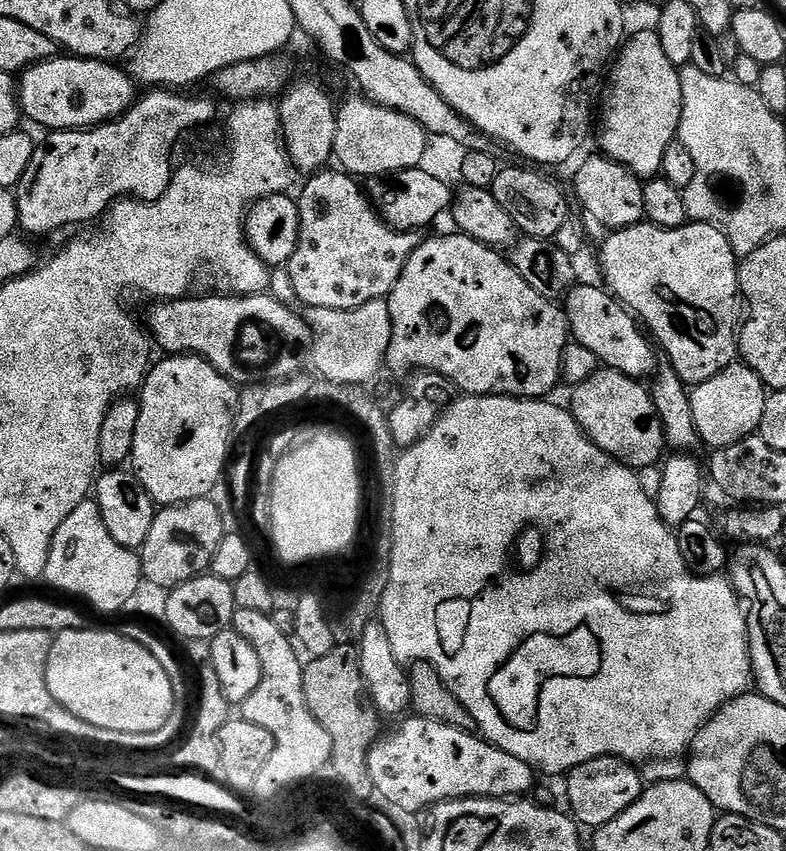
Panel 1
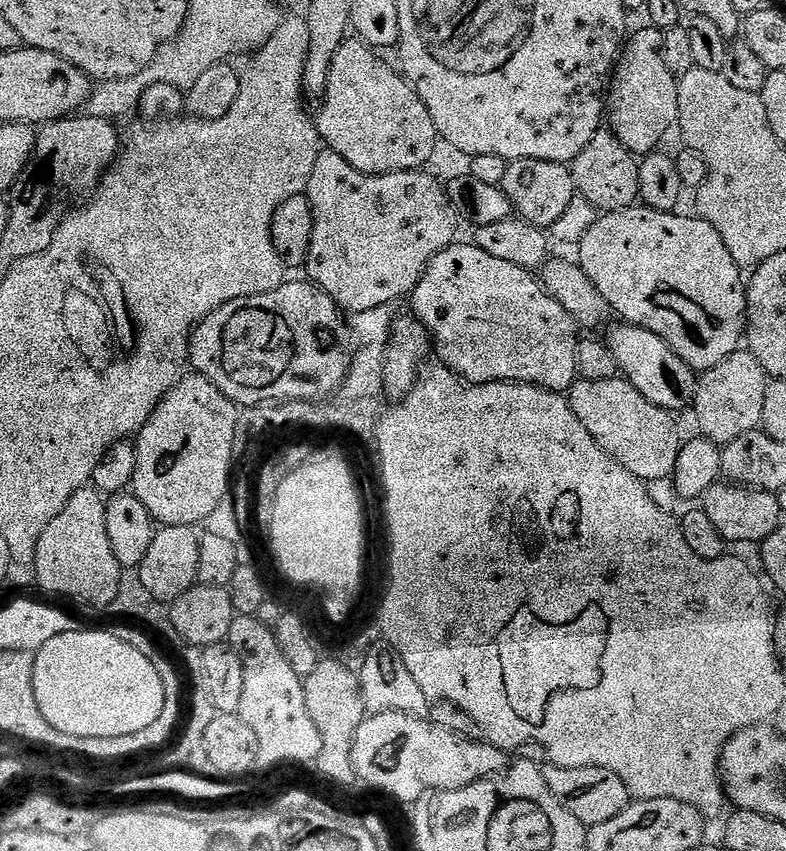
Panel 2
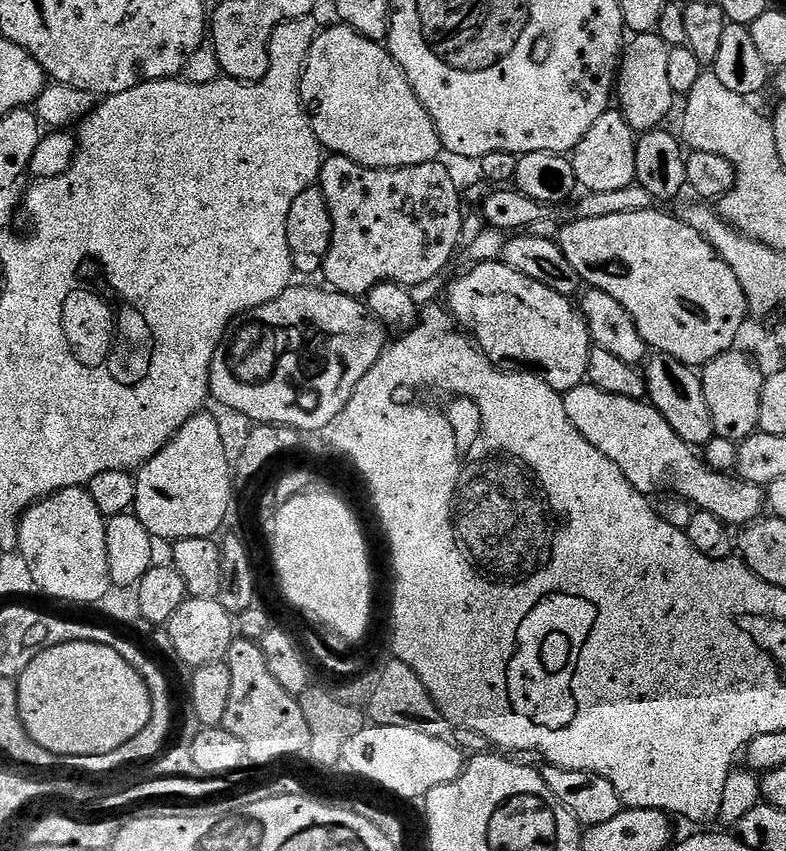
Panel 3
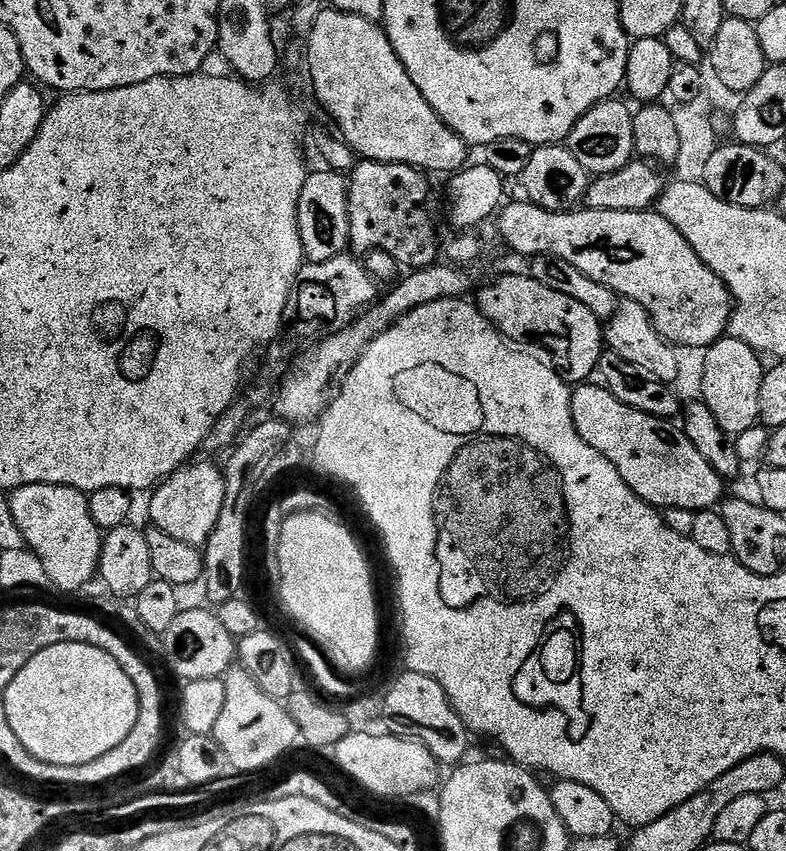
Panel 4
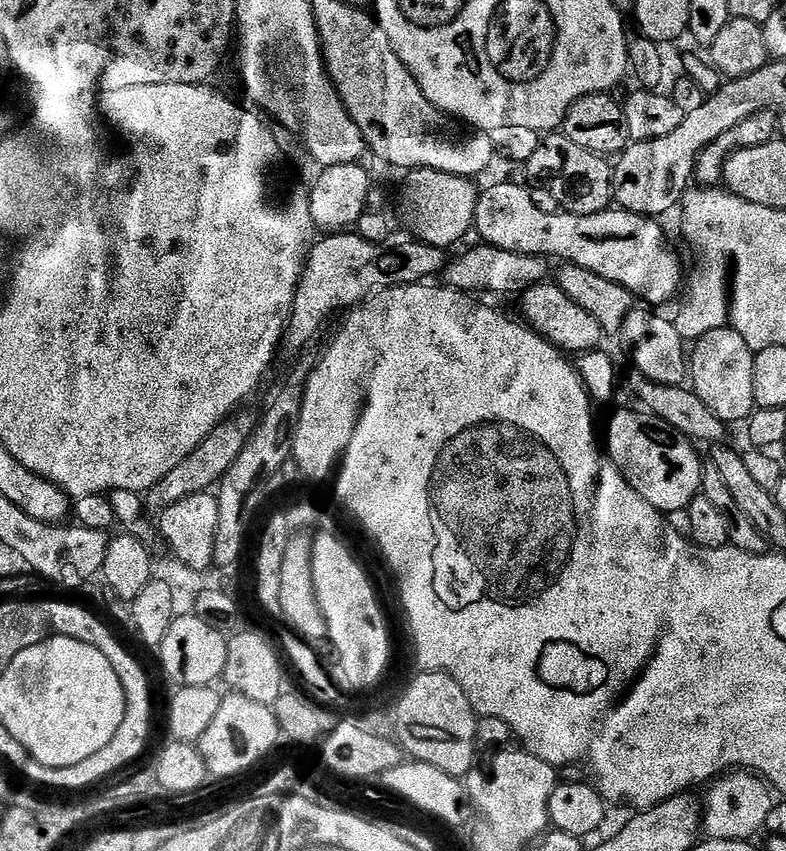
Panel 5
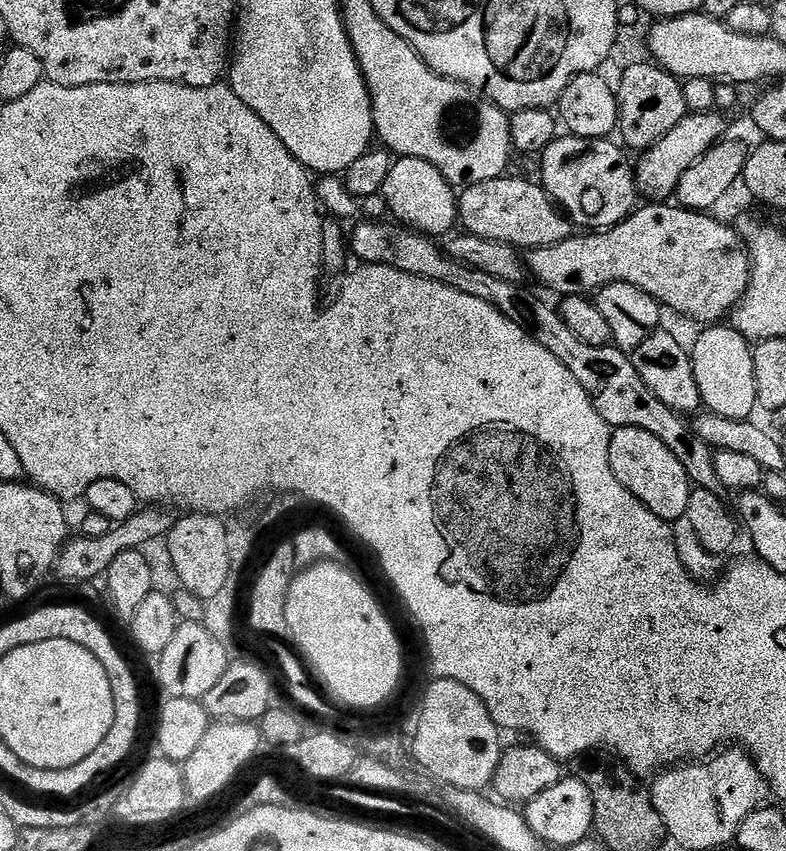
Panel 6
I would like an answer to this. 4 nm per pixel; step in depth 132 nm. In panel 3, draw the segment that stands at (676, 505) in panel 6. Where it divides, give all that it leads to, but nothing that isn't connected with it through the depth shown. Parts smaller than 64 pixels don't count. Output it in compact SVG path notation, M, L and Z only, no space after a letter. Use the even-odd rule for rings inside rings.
M589 382L574 386L574 390L563 393L566 414L570 422L638 490L649 498L661 494L680 496L701 512L714 514L729 526L747 526L759 519L766 508L766 492L761 485L737 479L727 472L715 472L698 455L697 449L687 444L662 418L658 409L643 399L620 397L618 394L598 389Z

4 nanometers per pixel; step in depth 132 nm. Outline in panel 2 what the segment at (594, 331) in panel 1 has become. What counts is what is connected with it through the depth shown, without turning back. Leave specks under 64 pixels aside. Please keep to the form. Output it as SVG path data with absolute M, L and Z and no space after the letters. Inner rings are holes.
M623 322L613 323L607 332L606 343L613 352L619 375L632 384L634 390L638 390L638 394L646 398L646 402L654 402L654 406L665 408L669 414L677 414L683 408L693 407L698 383L697 373L686 362L682 362L682 358L678 358L674 350L670 350L670 346L666 346L666 342L658 338L658 334L650 334L650 330L639 328L637 324Z

